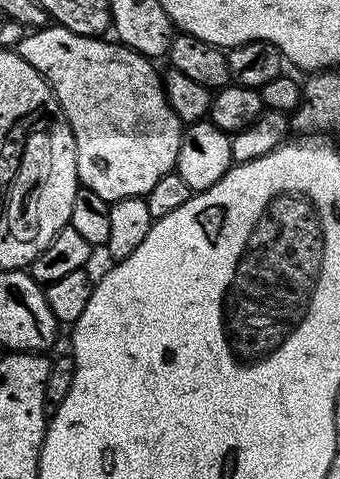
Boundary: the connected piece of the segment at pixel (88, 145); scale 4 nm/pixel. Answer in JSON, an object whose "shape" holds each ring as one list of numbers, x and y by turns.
{"shape":[[38,26,27,32,30,32,27,36,19,38,16,51,19,56,24,57,44,77,46,83,50,85,54,97,58,99,58,106,62,109,62,115,70,123,70,129,74,135,74,145,76,146,76,170,78,171,79,185,83,188,90,188,96,194,100,194,100,198,104,198,107,202,123,200,129,196,141,196,145,198,148,190,152,190,152,186,156,186,156,182,160,182,160,178,164,178,164,174,175,171,184,131,184,123,178,117,176,110,173,109,169,99,166,97,166,91,163,88,163,77,160,75,160,72,157,72,150,65,153,63,143,56,142,53,134,51,133,48,126,47,125,44,117,42,109,44,106,38,81,36,61,26]]}

